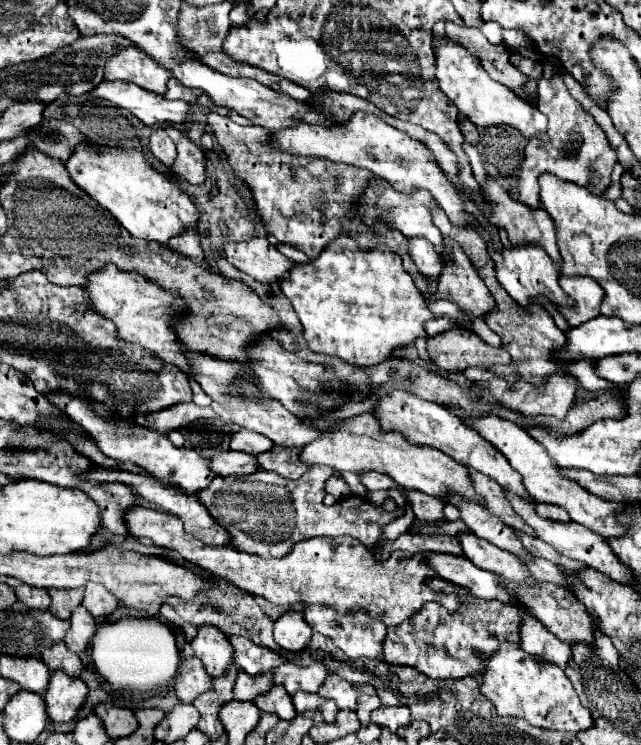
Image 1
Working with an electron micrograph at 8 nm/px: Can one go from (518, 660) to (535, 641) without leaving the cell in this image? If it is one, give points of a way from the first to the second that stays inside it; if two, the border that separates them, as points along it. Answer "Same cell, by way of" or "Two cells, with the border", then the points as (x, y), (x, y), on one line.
Two cells, with the border (519, 644), (520, 647), (524, 649), (526, 653), (532, 654), (532, 657), (537, 657), (541, 660), (549, 661), (551, 664), (559, 665), (564, 670)

